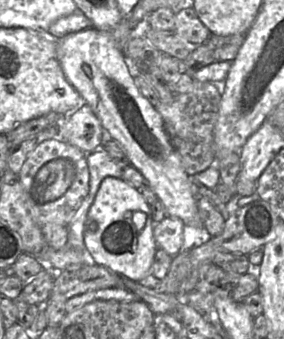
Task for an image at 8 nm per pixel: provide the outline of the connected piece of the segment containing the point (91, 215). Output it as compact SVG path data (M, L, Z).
M105 177L88 211L84 244L95 264L124 278L139 282L150 274L157 250L151 209L139 189L122 178Z

